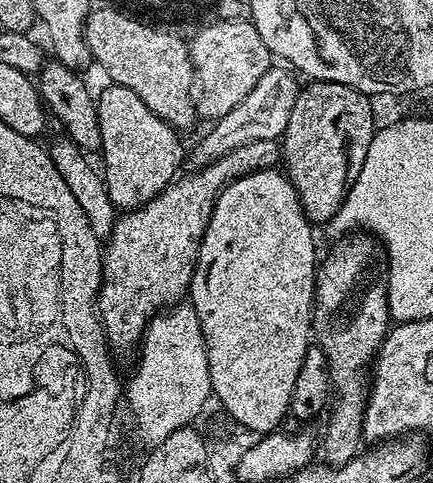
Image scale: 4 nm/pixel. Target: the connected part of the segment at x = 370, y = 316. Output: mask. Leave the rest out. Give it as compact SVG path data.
M352 232L344 238L328 255L323 255L316 271L316 301L312 308L312 333L314 335L315 345L322 348L324 355L328 357L328 377L332 380L332 389L334 397L330 402L330 414L332 410L332 419L328 422L328 427L324 430L324 458L323 461L329 466L345 466L350 459L355 458L361 453L362 445L365 441L364 436L364 408L368 405L368 392L370 389L370 363L375 359L380 345L384 343L390 329L390 315L388 313L388 280L386 277L386 251L379 241L373 235L367 232Z

